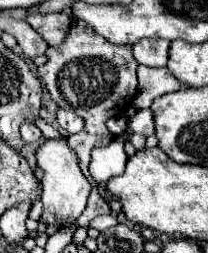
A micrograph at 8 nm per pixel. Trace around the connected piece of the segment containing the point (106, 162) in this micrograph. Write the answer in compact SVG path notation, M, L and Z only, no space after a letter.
M115 136L111 146L105 148L95 148L91 152L91 164L89 164L89 172L91 178L97 184L105 184L109 182L109 178L123 174L127 162L127 154L123 150L123 146L129 142L129 138L125 136Z

